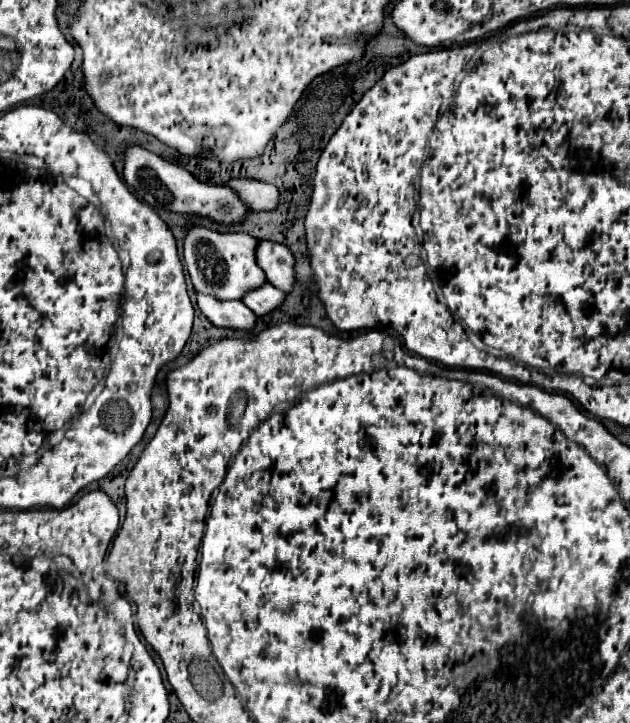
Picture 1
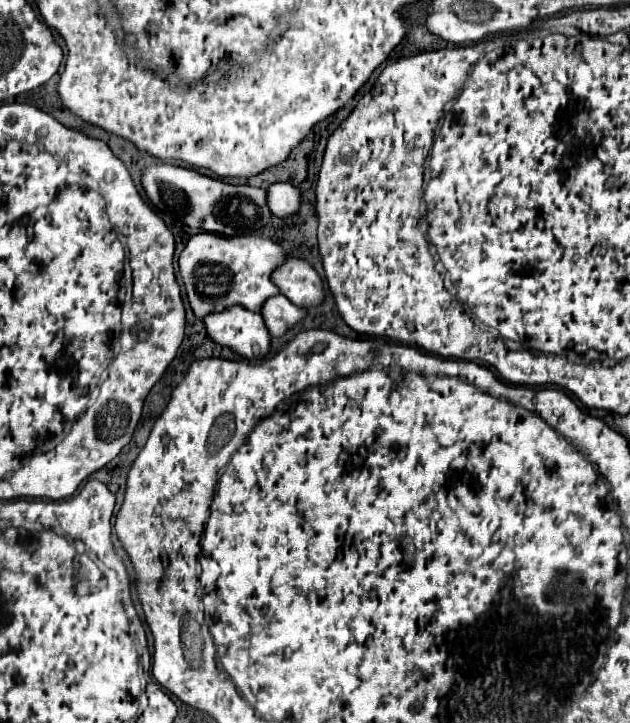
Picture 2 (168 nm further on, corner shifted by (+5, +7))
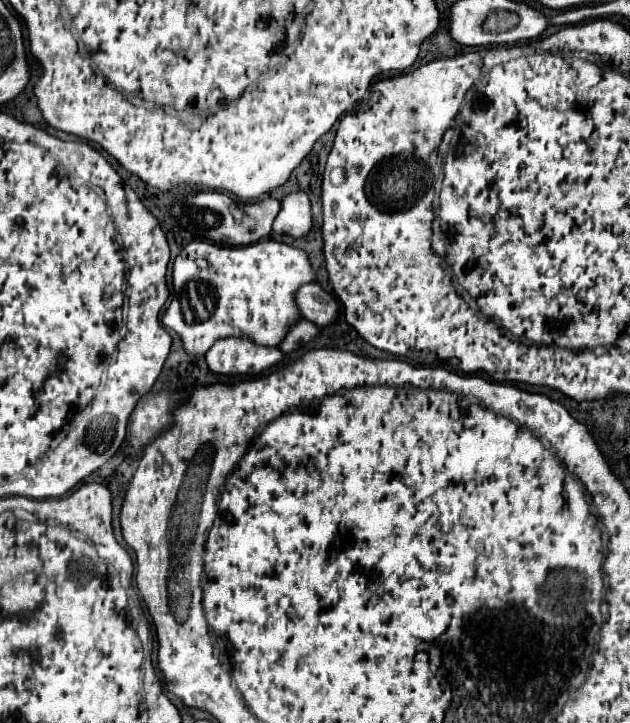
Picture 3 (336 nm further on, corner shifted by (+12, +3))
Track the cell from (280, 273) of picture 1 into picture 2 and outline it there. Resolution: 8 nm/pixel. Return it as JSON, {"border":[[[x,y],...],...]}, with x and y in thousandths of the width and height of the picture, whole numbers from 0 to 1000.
{"border":[[[456,353],[449,367],[433,375],[430,386],[471,425],[494,425],[513,416],[513,391],[500,372],[481,358]]]}

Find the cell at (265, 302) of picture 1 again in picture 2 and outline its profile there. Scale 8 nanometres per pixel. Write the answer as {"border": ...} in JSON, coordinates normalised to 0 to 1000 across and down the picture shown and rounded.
{"border":[[[452,408],[427,411],[417,425],[414,436],[421,441],[421,450],[433,466],[449,463],[462,450],[478,444],[484,438],[484,430],[471,422],[465,422]]]}

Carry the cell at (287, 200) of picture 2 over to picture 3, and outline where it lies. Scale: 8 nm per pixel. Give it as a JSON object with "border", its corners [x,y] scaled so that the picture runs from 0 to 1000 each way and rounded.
{"border":[[[479,264],[454,270],[448,275],[448,289],[435,308],[435,322],[486,328],[492,317],[495,317],[495,292],[489,270]]]}

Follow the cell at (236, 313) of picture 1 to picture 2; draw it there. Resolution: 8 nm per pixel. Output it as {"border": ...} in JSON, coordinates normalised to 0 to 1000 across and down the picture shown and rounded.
{"border":[[[386,422],[332,433],[322,444],[341,474],[367,480],[395,499],[414,499],[427,485],[427,458],[417,450],[417,438]]]}

